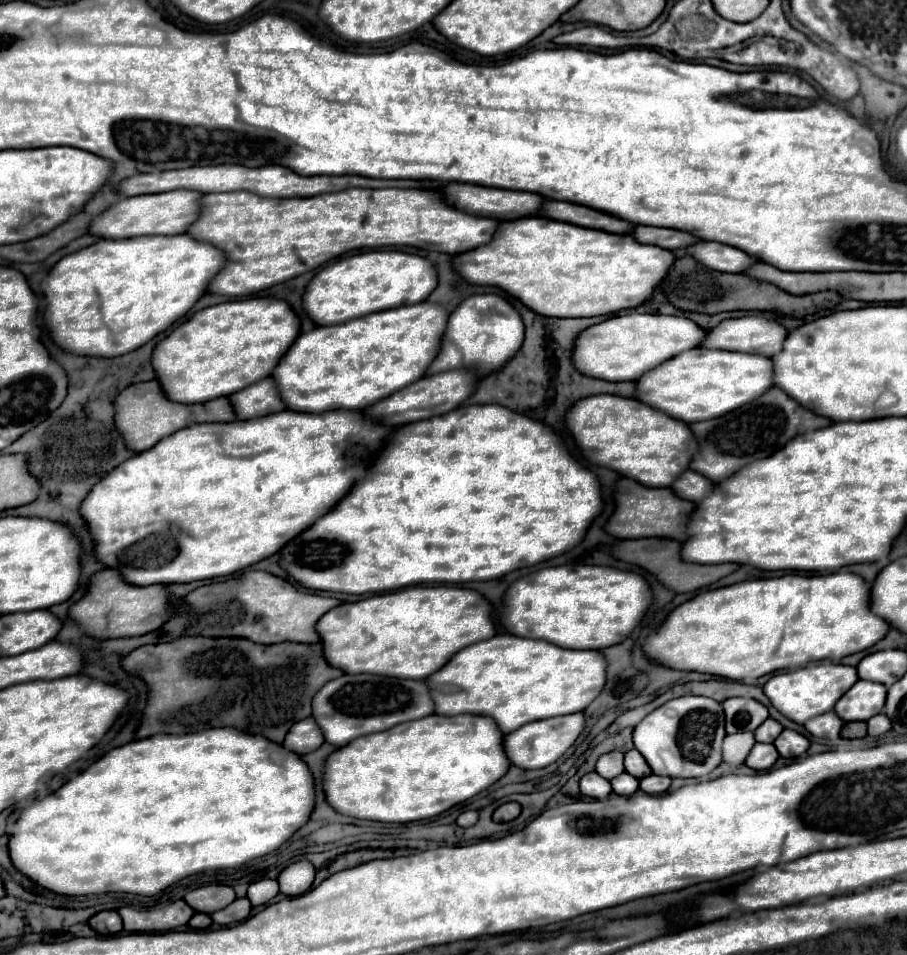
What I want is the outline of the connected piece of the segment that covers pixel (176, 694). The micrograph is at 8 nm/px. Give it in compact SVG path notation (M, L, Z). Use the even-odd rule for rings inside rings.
M181 637L169 643L143 645L121 659L127 673L141 677L149 687L147 709L135 739L153 737L159 733L183 735L211 727L233 727L251 735L265 735L273 743L283 743L289 727L311 715L313 695L343 671L331 667L321 651L321 643L279 643L259 645L249 639L209 639L209 637Z

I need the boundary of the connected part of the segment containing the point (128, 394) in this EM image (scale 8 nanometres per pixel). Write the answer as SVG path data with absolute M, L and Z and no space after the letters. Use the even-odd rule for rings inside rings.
M147 381L147 383L135 383L123 389L117 399L113 401L115 407L115 427L121 431L121 437L125 439L125 447L131 447L131 451L145 451L151 449L159 439L189 427L191 423L229 423L235 421L233 407L227 397L211 399L207 403L197 403L197 405L185 405L185 407L175 407L173 401L169 401L163 391L159 381Z

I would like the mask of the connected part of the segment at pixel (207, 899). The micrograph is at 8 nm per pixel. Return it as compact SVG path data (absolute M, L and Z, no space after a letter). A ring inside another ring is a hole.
M207 885L185 895L185 901L199 913L215 913L233 903L235 891L227 885Z

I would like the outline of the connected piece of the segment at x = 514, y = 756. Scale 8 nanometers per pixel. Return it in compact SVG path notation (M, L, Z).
M581 713L543 719L537 723L527 723L525 727L519 727L517 731L503 735L503 751L509 759L509 763L515 767L543 769L549 763L555 763L565 753L565 749L573 745L573 741L579 737L581 729L583 729L583 715Z

